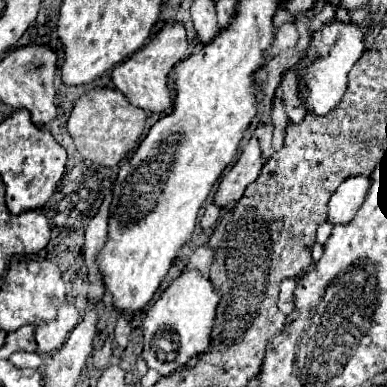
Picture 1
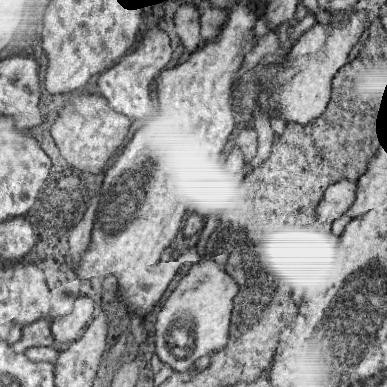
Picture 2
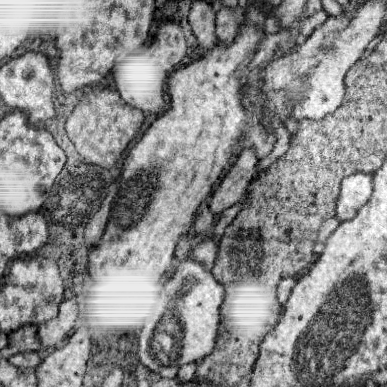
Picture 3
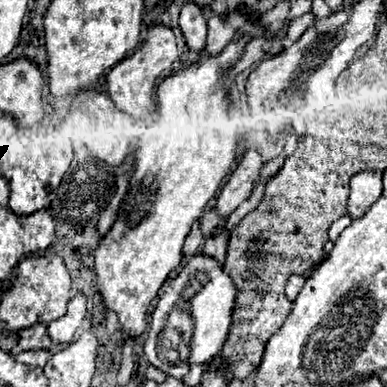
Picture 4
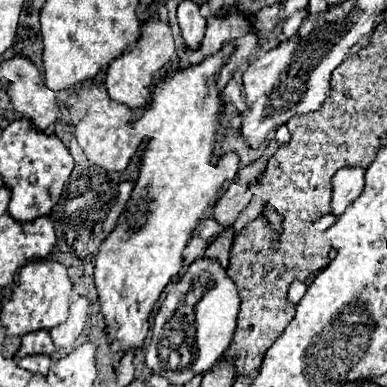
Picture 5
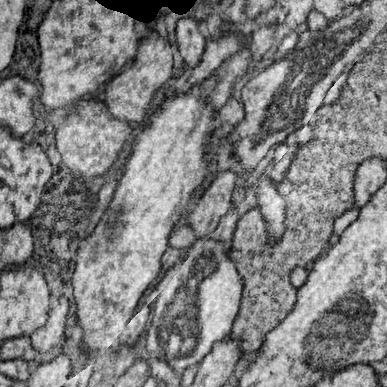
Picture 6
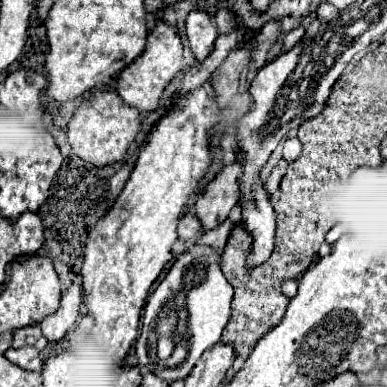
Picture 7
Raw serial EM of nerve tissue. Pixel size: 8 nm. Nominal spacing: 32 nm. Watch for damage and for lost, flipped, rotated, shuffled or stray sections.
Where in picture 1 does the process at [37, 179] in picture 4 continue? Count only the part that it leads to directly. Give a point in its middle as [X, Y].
[30, 162]

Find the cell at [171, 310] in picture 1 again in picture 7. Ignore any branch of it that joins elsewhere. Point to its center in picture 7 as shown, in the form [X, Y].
[196, 281]

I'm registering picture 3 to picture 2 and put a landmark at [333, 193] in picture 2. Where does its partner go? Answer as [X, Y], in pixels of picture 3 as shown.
[348, 187]

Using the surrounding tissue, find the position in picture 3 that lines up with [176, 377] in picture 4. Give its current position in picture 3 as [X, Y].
[167, 379]

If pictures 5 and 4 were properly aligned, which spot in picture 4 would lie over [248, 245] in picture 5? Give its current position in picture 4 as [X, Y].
[247, 239]

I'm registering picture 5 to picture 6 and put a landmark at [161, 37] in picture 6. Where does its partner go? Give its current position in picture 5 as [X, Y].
[162, 22]

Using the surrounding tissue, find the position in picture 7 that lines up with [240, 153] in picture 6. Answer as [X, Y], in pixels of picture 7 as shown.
[251, 142]

